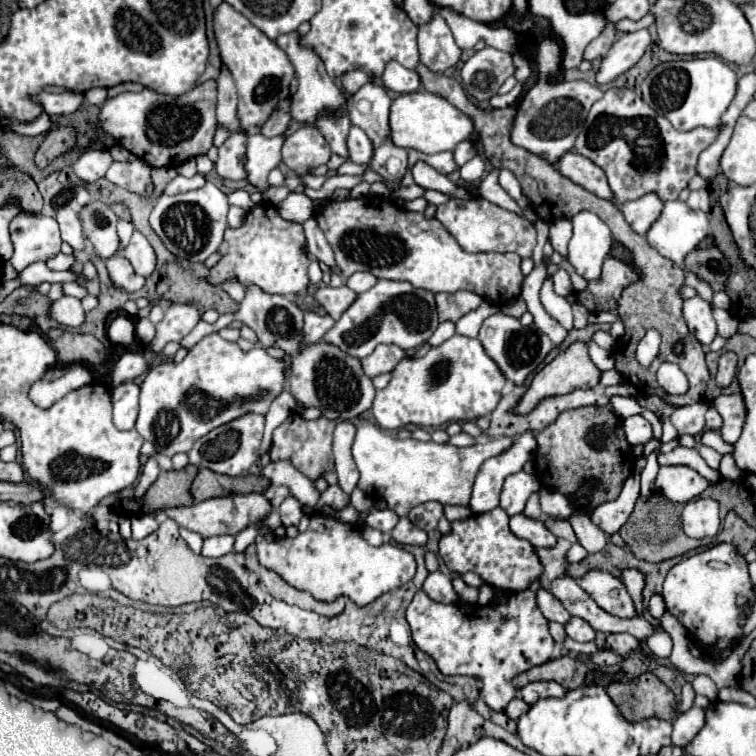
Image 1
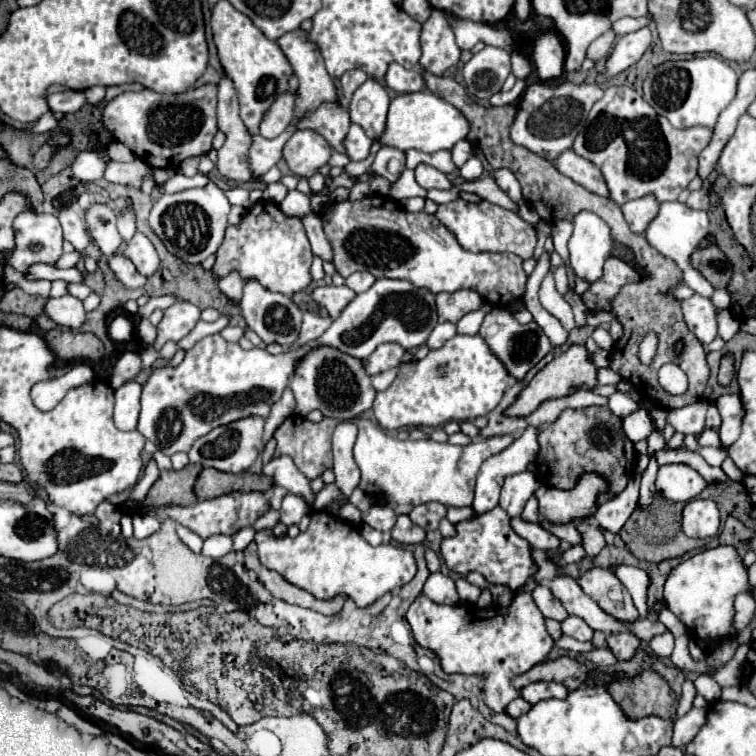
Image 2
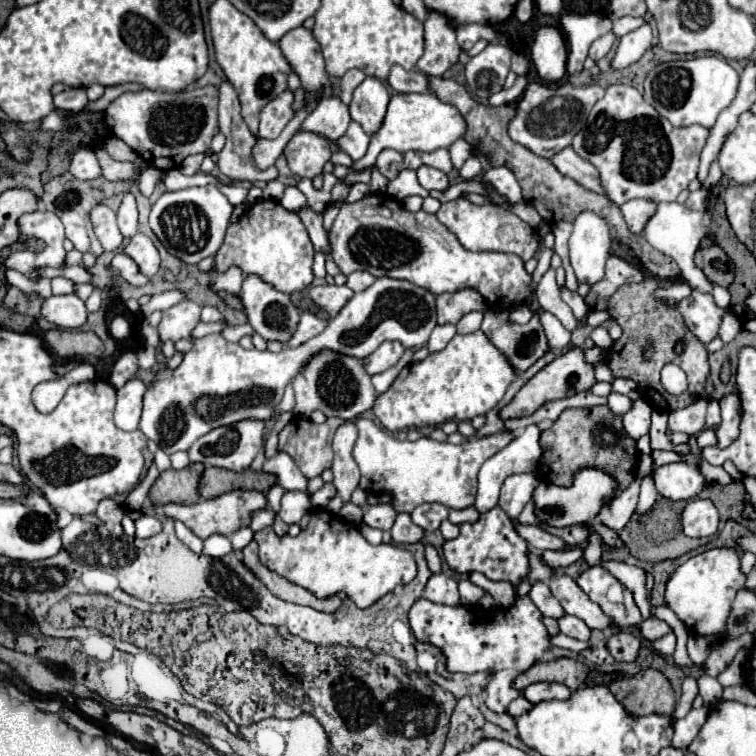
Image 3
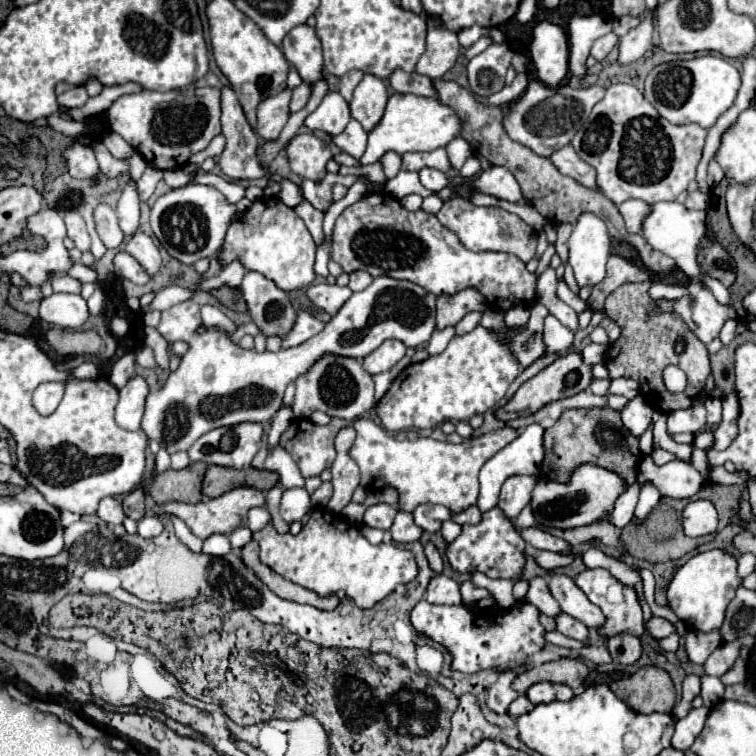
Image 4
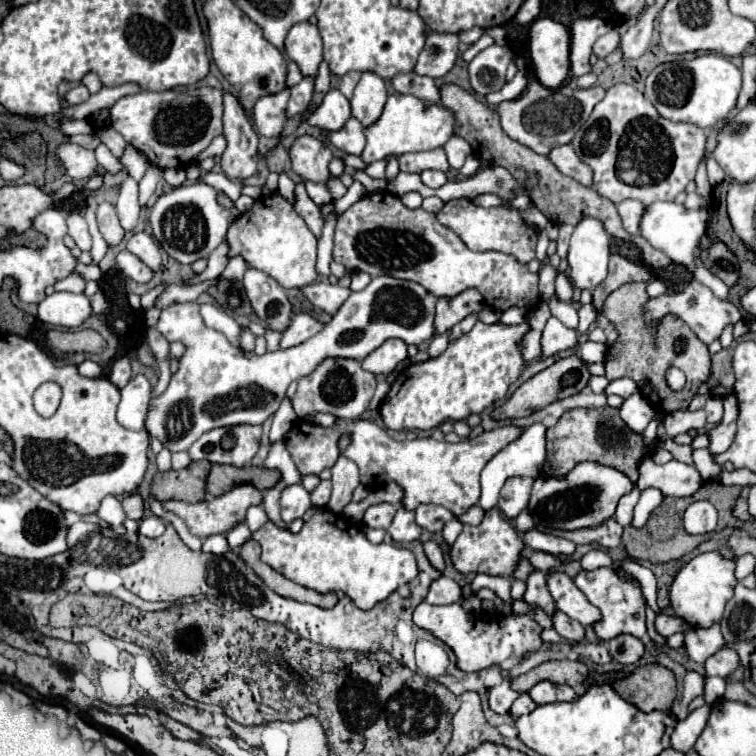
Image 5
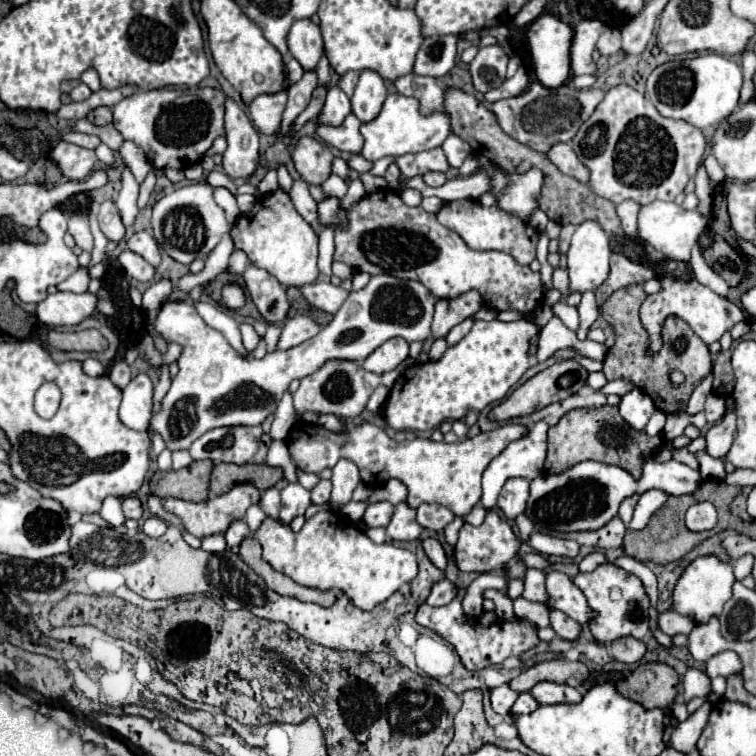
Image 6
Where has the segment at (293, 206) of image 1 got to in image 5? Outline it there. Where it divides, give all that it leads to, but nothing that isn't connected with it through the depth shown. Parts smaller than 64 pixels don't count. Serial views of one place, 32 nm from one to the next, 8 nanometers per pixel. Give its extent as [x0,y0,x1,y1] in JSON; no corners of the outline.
[278,172,294,202]

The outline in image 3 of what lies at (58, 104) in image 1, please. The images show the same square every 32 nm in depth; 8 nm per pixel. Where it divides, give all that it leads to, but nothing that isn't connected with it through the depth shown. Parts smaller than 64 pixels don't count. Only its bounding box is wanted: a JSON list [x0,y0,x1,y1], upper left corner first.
[54,88,88,112]

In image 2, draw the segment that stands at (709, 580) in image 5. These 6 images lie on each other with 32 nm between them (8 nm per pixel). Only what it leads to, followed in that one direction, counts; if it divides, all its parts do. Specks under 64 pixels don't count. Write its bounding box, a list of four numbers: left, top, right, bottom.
[664,546,750,642]

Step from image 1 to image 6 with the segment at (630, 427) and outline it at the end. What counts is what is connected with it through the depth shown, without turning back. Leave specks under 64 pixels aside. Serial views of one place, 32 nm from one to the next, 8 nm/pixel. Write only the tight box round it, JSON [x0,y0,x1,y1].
[618,388,656,430]

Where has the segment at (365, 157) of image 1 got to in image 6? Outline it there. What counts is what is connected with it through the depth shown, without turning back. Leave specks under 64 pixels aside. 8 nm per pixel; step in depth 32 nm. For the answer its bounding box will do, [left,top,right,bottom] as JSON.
[316,114,364,154]

